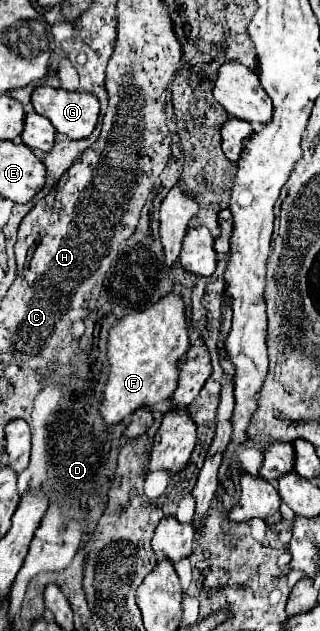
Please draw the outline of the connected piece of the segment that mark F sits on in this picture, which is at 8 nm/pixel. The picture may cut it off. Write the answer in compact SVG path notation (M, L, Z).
M168 292L146 310L118 320L108 336L110 376L104 388L100 414L106 424L118 424L140 406L154 406L172 398L178 384L178 362L190 350L184 298Z

